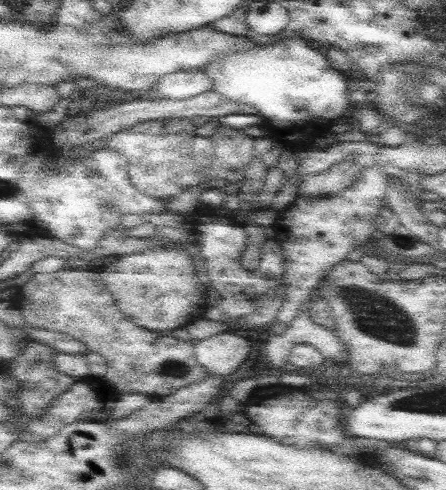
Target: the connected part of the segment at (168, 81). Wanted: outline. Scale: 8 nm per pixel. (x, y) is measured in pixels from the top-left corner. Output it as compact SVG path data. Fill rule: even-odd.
M203 69L165 74L154 88L163 98L185 99L212 89L212 77Z

